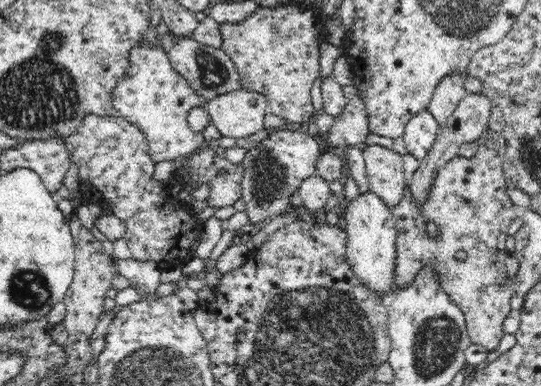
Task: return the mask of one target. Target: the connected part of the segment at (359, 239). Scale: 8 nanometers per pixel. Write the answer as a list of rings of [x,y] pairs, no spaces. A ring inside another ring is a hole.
[[[369,192],[352,200],[345,212],[348,236],[346,259],[361,284],[379,296],[397,290],[394,280],[397,229],[390,209],[381,197]]]

